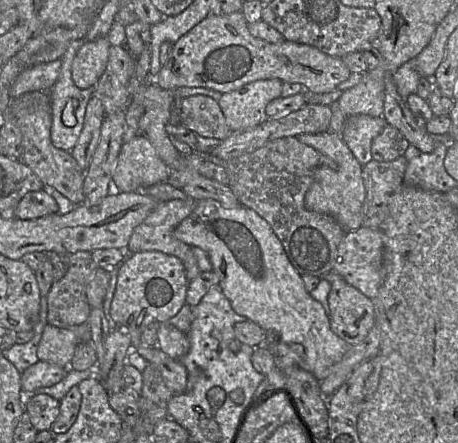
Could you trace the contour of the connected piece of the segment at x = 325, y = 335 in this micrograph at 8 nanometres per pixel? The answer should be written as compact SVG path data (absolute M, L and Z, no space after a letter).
M213 199L198 200L190 215L174 229L174 236L192 247L202 248L208 254L212 270L218 276L218 284L233 310L267 332L263 346L273 354L276 370L280 368L284 371L297 363L299 368L322 381L349 349L349 345L332 332L323 306L305 290L302 277L289 261L269 223L252 209L243 205L226 208Z

